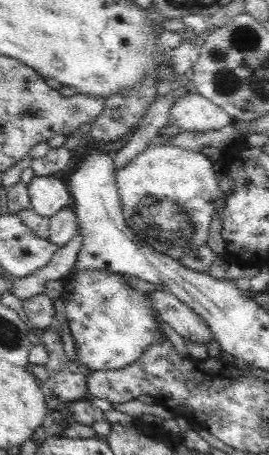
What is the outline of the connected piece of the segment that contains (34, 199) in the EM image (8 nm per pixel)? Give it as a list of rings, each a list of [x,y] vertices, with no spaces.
[[[55,176],[32,177],[26,185],[30,207],[42,217],[52,217],[64,205],[72,204],[70,192],[65,182]]]

